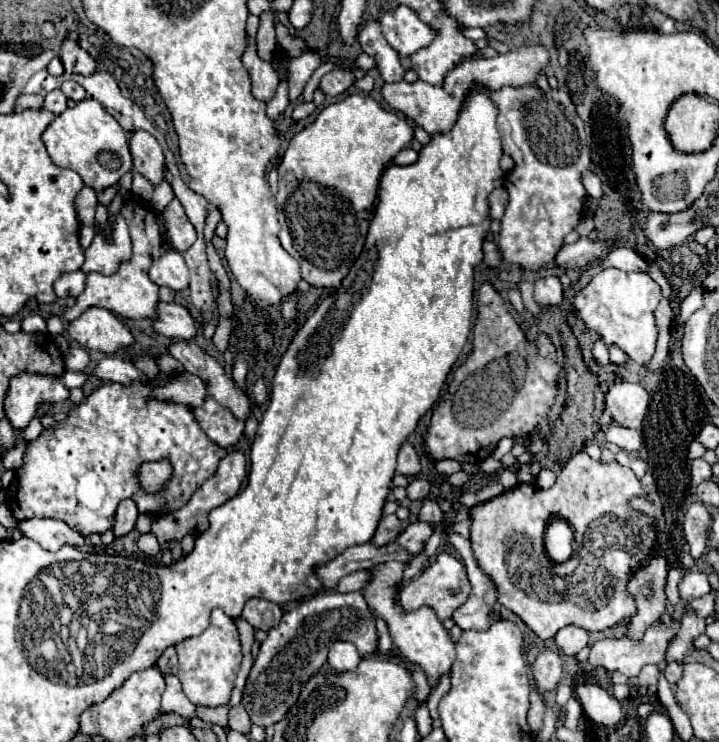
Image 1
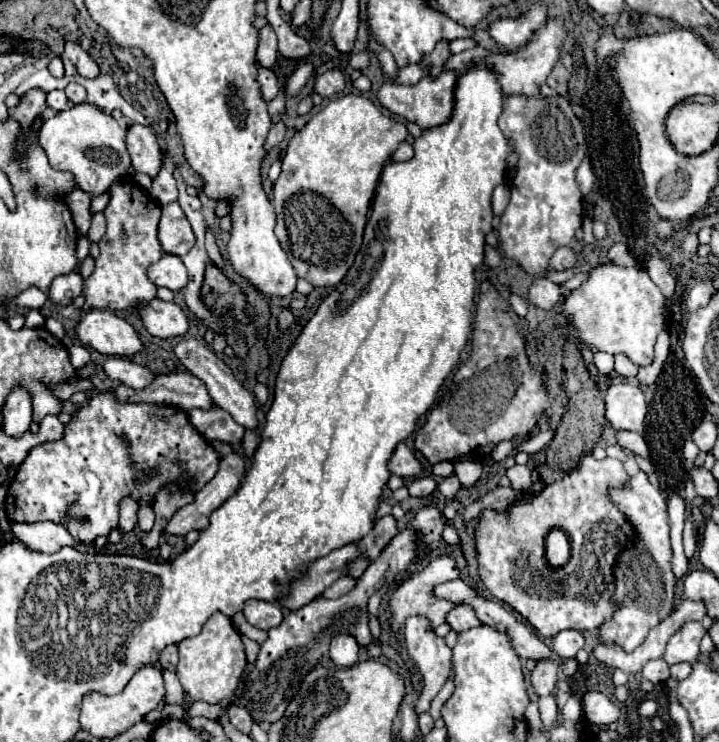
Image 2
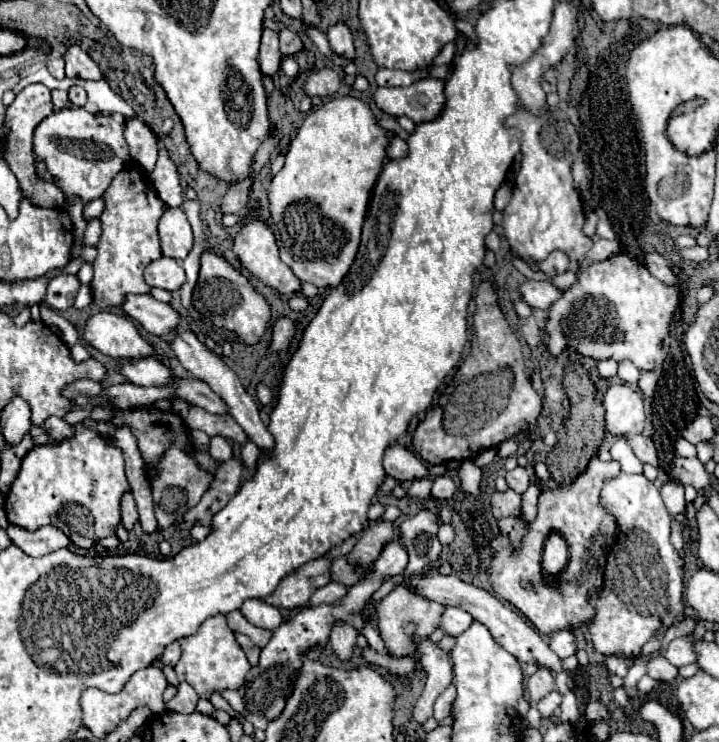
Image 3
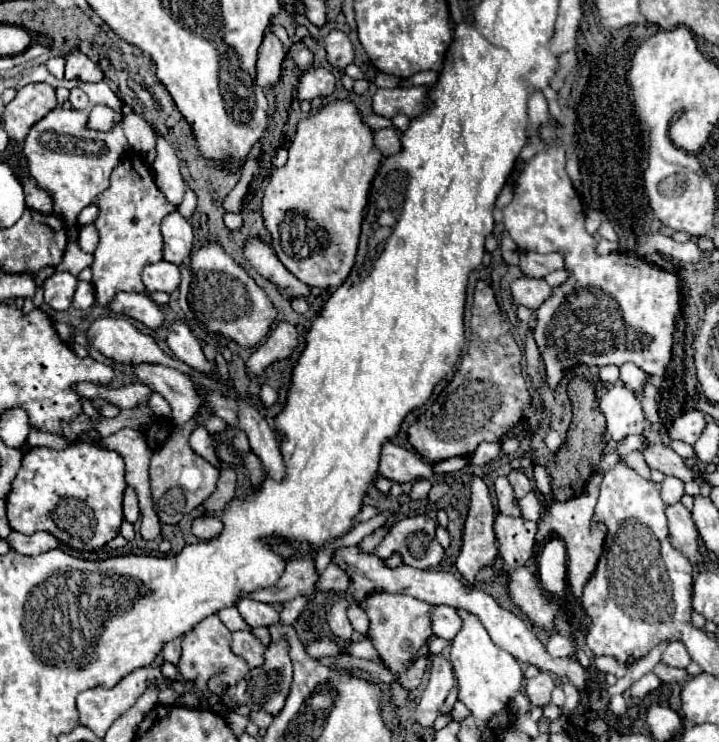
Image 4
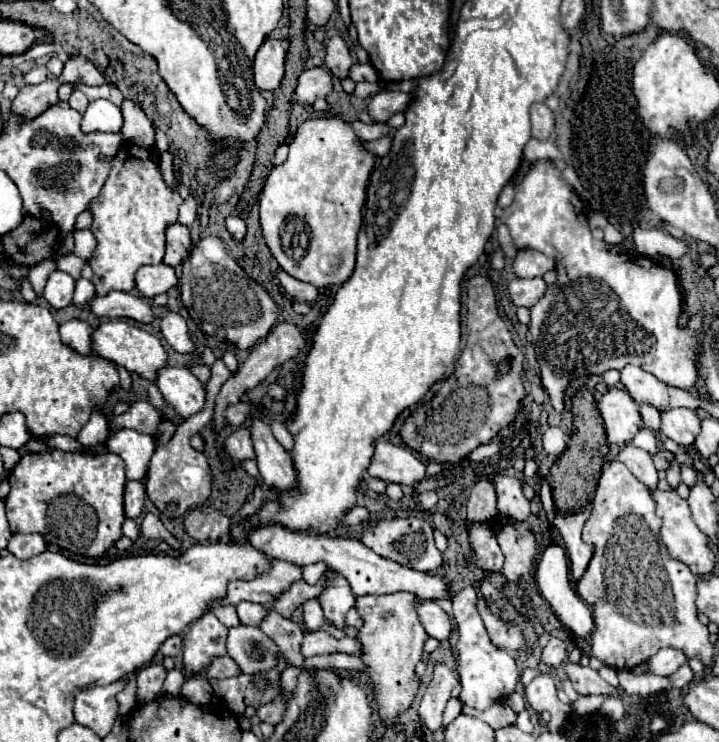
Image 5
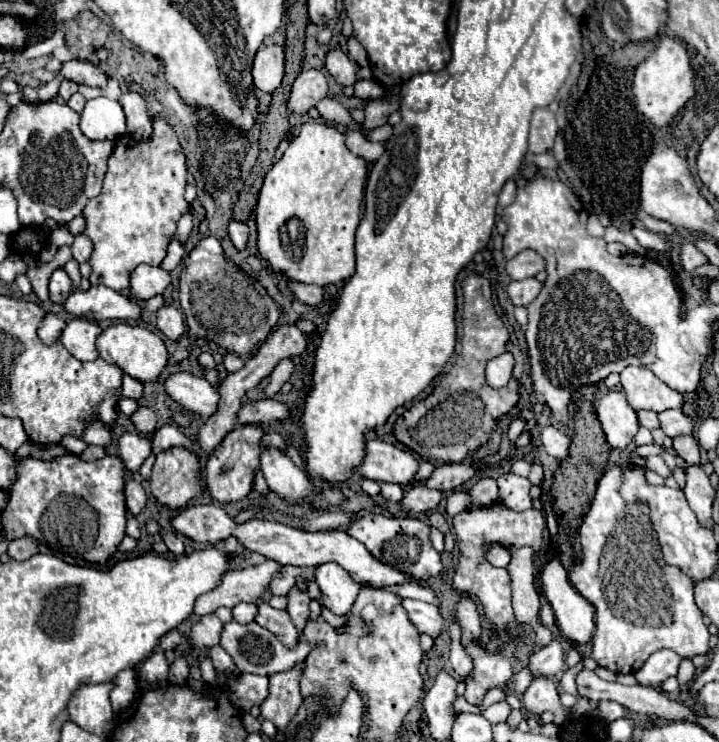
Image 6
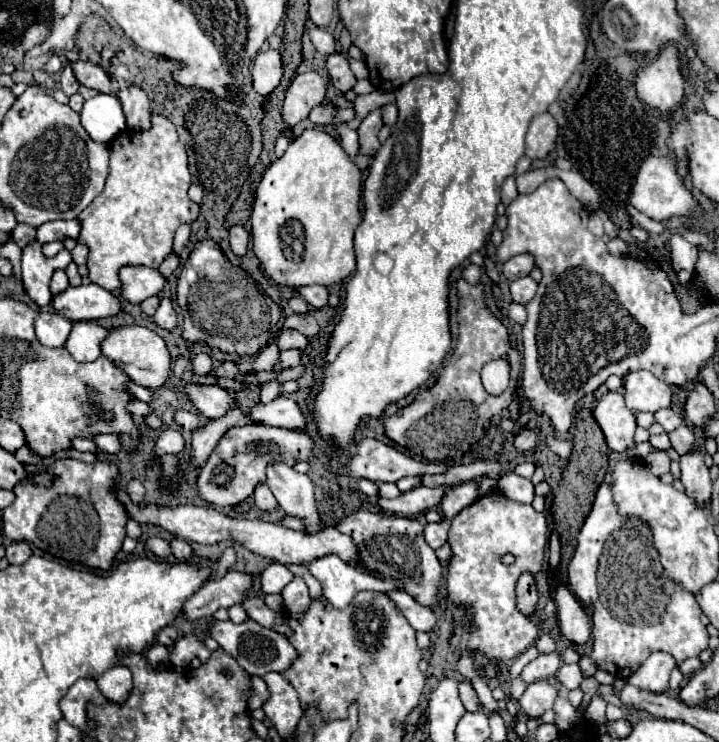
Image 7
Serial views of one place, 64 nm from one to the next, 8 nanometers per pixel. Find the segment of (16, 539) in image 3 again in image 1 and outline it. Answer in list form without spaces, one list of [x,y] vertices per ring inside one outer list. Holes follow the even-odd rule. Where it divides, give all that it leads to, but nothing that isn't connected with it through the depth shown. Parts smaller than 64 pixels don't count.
[[[30,518],[30,520],[22,520],[18,528],[22,530],[22,534],[26,538],[38,542],[42,548],[46,548],[50,552],[56,552],[64,544],[70,544],[70,546],[76,546],[76,548],[86,544],[86,538],[82,534],[78,534],[66,522],[54,520],[54,518]]]

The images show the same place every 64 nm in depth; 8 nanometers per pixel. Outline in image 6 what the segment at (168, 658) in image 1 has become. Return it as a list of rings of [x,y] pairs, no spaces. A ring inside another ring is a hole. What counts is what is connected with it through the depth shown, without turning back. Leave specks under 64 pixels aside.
[[[174,630],[174,632],[168,632],[162,640],[160,640],[160,648],[166,652],[166,650],[176,650],[178,646],[180,646],[180,642],[182,642],[182,636],[180,636],[180,632],[178,630]]]

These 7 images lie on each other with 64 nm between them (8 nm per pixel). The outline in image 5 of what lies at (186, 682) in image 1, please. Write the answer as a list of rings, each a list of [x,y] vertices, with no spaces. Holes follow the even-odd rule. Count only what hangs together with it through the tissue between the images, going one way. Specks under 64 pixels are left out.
[[[212,612],[192,622],[188,632],[184,634],[184,674],[200,674],[216,658],[226,656],[226,636],[228,628]]]

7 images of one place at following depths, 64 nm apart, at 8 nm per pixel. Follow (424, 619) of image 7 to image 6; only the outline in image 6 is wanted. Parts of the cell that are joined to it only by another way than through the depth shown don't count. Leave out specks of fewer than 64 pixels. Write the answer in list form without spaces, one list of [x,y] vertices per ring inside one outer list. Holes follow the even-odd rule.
[[[404,598],[402,600],[410,620],[416,624],[416,628],[432,638],[438,638],[442,634],[444,628],[444,618],[440,614],[440,608],[436,608],[434,604],[426,604],[426,602],[418,602],[418,600],[410,600]]]

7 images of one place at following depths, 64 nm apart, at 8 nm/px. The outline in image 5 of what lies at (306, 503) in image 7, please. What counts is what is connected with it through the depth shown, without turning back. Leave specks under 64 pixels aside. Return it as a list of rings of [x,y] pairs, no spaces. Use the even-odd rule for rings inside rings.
[[[254,416],[250,422],[250,432],[258,470],[264,484],[280,490],[290,488],[290,484],[294,484],[294,466],[290,464],[290,454],[272,436],[270,426]]]

